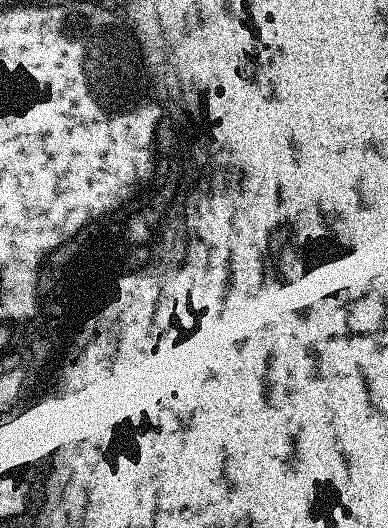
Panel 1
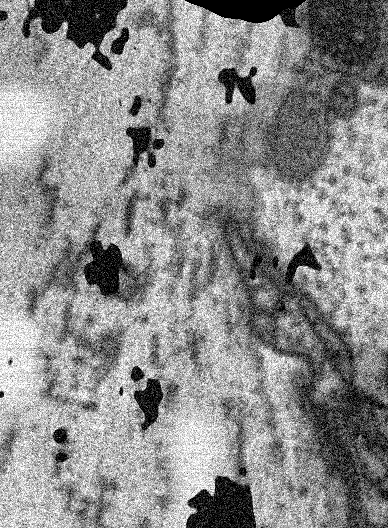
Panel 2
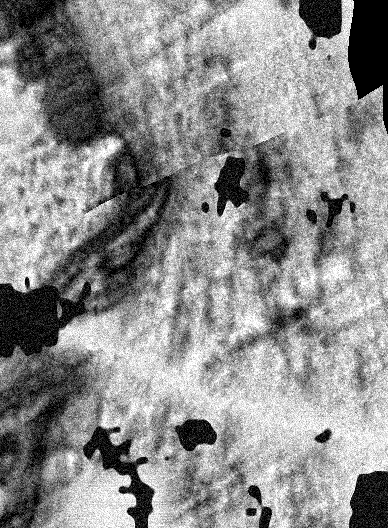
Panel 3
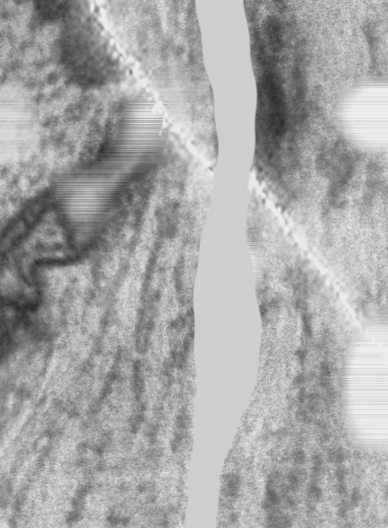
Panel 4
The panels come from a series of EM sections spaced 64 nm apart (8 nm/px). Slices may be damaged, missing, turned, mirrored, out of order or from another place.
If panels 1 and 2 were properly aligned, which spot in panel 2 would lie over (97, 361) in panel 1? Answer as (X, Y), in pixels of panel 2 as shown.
(285, 436)

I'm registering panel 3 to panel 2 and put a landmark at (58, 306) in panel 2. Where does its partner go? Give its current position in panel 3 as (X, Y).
(329, 277)

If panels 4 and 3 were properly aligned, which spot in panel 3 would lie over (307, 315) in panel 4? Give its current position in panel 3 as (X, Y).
(286, 349)

